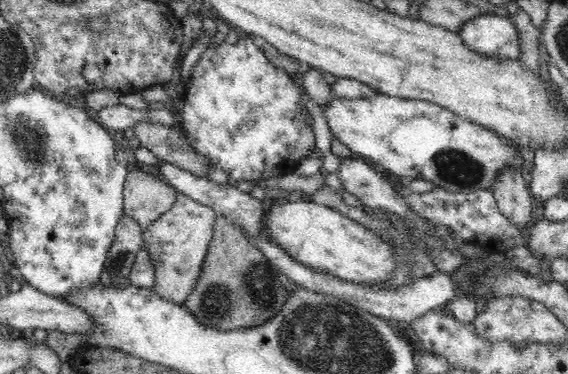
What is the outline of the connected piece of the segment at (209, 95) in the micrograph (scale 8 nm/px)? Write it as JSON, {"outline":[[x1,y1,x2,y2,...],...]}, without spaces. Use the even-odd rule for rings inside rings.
{"outline":[[249,37,246,40,240,39,235,44,227,43,226,41,221,45,208,44,206,52,200,56,200,60,196,62,196,66,193,67,192,77,189,79,190,82,186,85,186,93,183,96,183,108,181,109,181,123,180,127,190,142,190,146,202,156,209,158,209,161,214,166,221,168,224,172,230,175,236,181,255,181,255,180,268,180,272,176,282,176,282,174,294,173,296,168,302,160,309,158,311,150,316,149,316,143,314,139,314,131,312,131,312,123,309,125,308,120,312,117,308,111,302,110,305,105,300,99,300,91,304,86,302,82,302,76,296,74,286,73,284,70,274,67,271,62,267,59,265,52,259,47,257,39]]}

